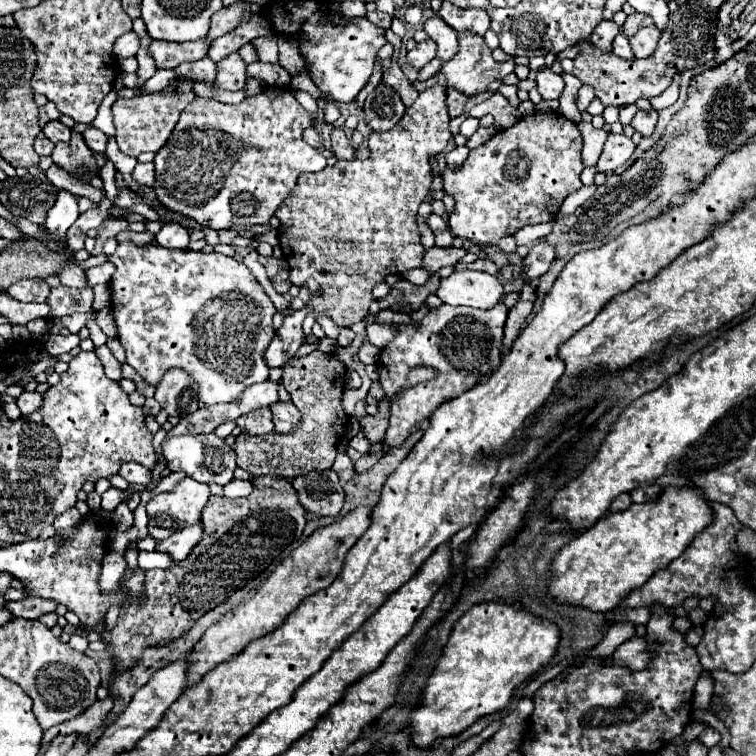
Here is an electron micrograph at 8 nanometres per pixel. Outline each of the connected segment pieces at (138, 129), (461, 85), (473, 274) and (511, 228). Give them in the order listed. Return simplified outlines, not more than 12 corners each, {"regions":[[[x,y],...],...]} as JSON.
{"regions":[[[195,80],[113,104],[115,140],[137,158],[169,140]],[[459,34],[441,66],[449,88],[467,98],[487,92],[515,68],[495,62],[481,36]],[[463,270],[441,278],[437,296],[485,310],[503,300],[497,276]],[[533,112],[447,166],[453,234],[497,244],[583,186],[577,124]]]}

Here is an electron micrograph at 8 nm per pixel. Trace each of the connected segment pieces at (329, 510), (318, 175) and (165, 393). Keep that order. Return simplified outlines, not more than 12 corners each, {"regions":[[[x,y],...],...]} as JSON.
{"regions":[[[333,470],[293,480],[315,516],[337,516],[345,492]],[[445,84],[367,160],[301,174],[277,210],[299,288],[265,362],[309,314],[349,328],[371,290],[423,264],[417,208],[451,138]],[[167,370],[155,392],[169,416],[199,408],[197,384]]]}

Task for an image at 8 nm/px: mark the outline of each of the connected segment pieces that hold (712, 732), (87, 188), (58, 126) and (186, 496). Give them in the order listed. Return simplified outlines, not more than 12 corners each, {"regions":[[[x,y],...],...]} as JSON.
{"regions":[[[715,728],[699,736],[705,746],[713,748],[721,742],[721,734]],[[55,164],[45,172],[57,188],[99,202],[103,192]],[[49,120],[43,134],[55,142],[67,142],[71,128]],[[183,478],[147,502],[159,542],[199,524],[209,486]]]}

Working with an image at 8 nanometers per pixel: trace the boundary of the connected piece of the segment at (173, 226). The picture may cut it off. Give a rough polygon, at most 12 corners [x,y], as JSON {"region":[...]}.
{"region":[[177,222],[163,224],[159,246],[185,250],[189,230]]}

